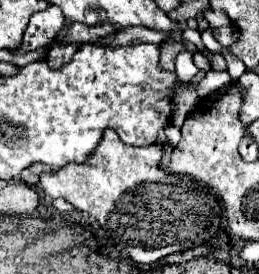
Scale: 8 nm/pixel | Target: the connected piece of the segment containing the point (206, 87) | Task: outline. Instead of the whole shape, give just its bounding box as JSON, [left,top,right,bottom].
[196,71,231,98]

